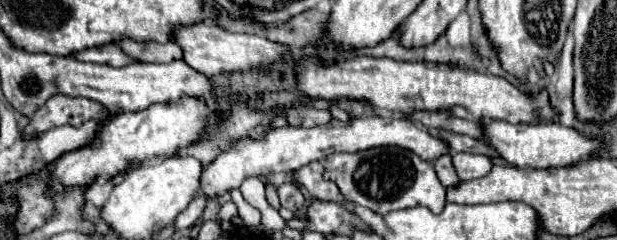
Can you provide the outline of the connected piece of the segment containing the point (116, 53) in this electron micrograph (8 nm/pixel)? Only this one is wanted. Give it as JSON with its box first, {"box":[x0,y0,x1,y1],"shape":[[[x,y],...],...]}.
{"box":[75,43,137,67],"shape":[[[117,43],[103,45],[103,47],[95,47],[95,49],[85,49],[83,53],[75,53],[75,57],[77,57],[79,61],[107,63],[107,65],[113,65],[113,67],[125,67],[125,65],[137,61],[137,59],[133,59],[131,55],[123,53]]]}

